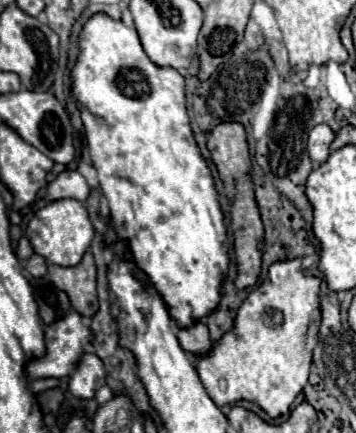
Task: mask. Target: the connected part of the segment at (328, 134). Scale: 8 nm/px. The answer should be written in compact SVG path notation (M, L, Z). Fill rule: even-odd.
M318 124L310 130L308 138L308 152L314 162L324 162L330 156L330 144L334 140L334 132L328 124Z

